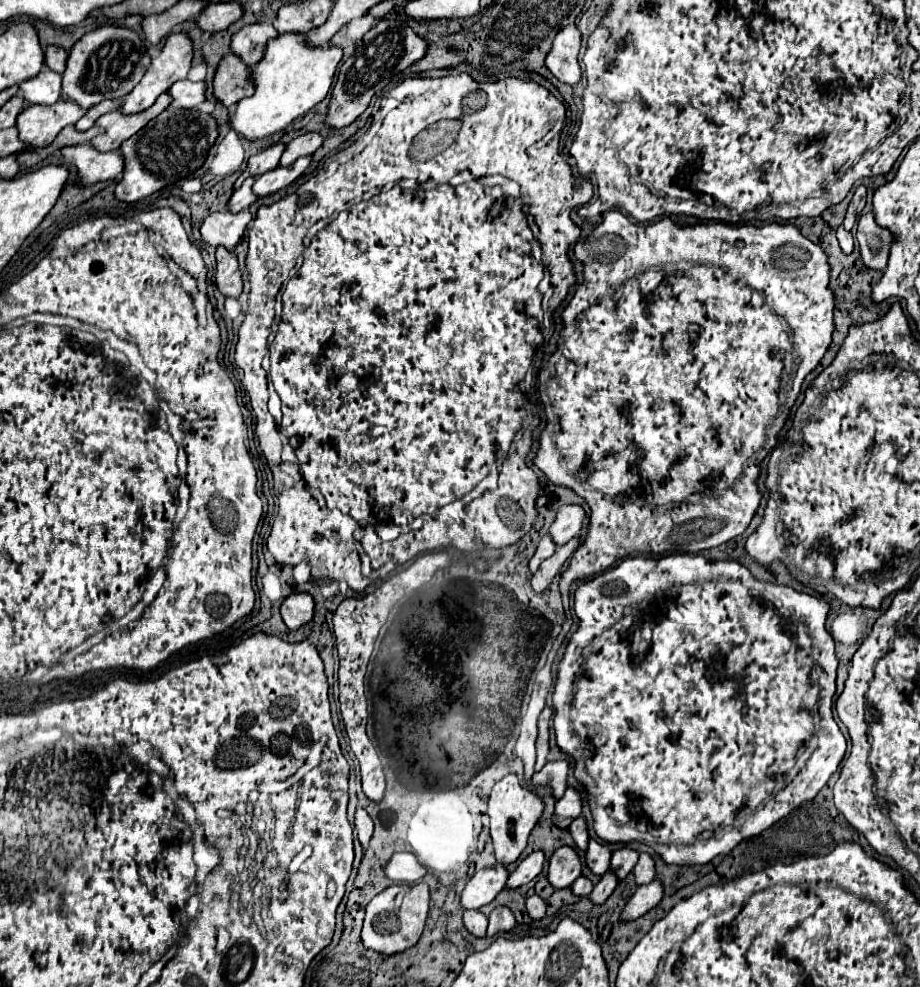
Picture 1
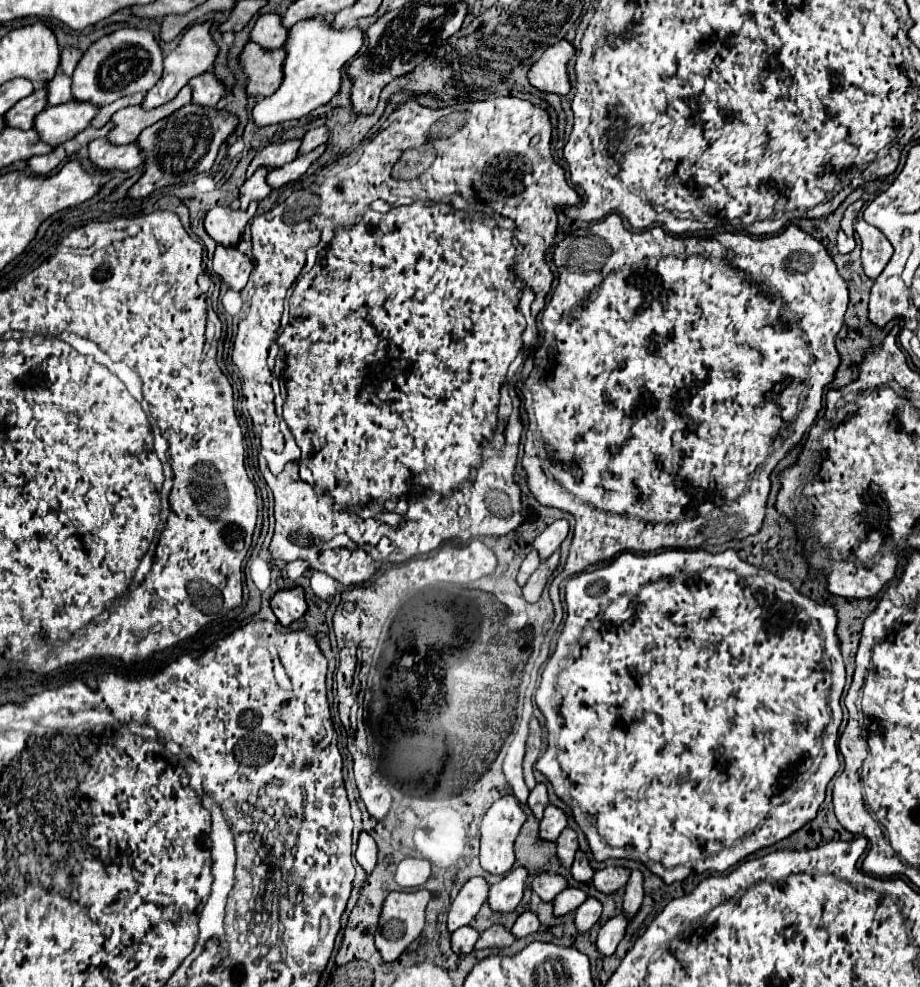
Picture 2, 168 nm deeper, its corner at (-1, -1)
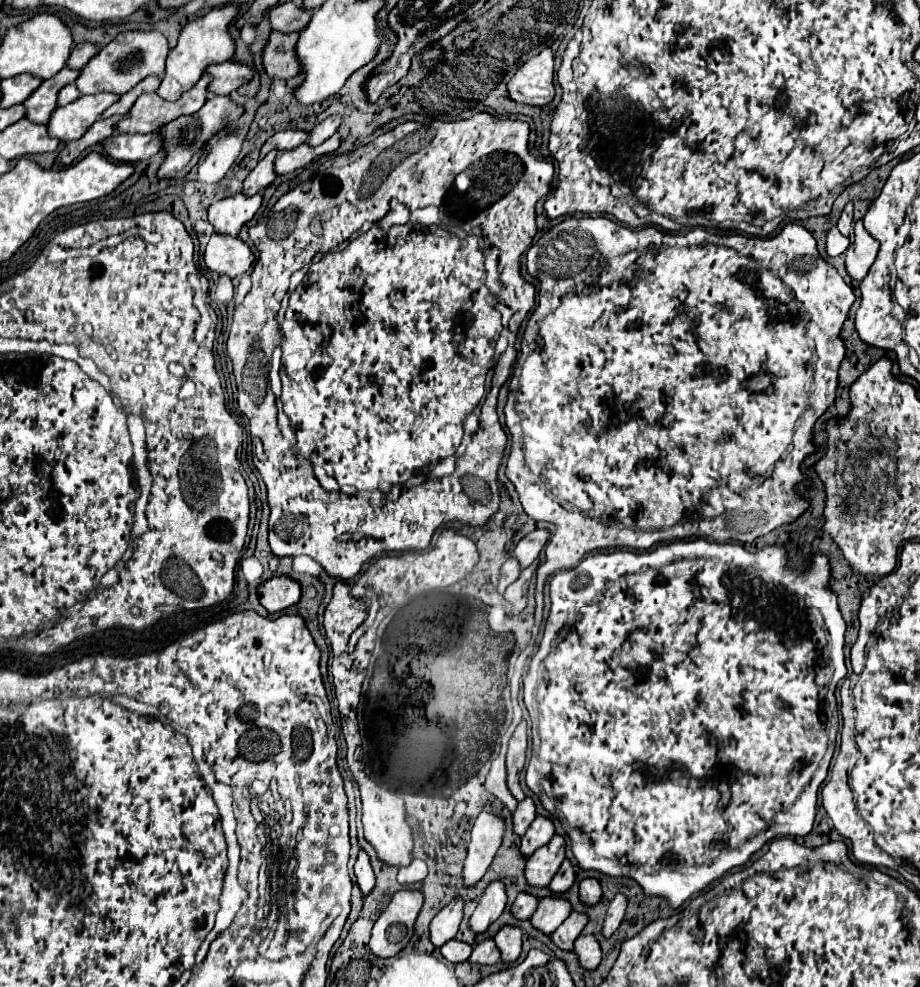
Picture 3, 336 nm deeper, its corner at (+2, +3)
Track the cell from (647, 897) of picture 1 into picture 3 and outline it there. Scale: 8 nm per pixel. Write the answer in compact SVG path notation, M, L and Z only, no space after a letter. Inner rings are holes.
M594 934L578 936L578 940L574 942L574 952L578 954L580 964L588 970L594 970L602 960L602 948L600 948L600 942L596 940Z

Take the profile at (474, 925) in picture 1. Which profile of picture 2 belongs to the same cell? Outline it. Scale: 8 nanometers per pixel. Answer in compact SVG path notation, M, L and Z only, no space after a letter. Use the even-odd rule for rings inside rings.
M471 926L459 928L451 934L451 948L455 954L471 954L477 938L479 938L479 932L473 930Z

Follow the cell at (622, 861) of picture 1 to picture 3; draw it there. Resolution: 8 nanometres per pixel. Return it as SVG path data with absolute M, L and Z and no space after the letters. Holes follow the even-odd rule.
M586 878L580 882L580 900L586 904L598 904L602 898L602 888L596 878Z

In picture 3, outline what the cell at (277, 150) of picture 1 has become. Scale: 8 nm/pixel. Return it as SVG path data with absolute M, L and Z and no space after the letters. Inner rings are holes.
M286 130L286 132L278 132L272 138L266 140L266 144L260 150L260 156L264 156L270 150L294 150L296 146L304 144L308 140L308 132L294 132L294 130Z

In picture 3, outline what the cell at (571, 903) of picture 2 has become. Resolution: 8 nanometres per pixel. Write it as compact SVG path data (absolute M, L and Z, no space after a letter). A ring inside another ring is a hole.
M548 896L542 898L538 904L538 910L532 916L532 926L550 934L556 930L558 924L572 912L572 904L566 898L560 896Z

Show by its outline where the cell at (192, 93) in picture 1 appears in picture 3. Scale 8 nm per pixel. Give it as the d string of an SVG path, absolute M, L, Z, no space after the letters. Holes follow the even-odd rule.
M224 62L224 64L214 64L204 70L212 78L208 84L208 94L218 94L218 96L228 96L230 92L238 90L242 84L246 84L252 78L250 68L238 62Z

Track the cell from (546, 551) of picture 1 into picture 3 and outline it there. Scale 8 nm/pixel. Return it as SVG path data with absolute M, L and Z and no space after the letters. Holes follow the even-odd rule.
M510 558L504 562L502 572L500 572L500 582L498 582L498 592L504 592L516 578L520 576L520 564L516 558Z

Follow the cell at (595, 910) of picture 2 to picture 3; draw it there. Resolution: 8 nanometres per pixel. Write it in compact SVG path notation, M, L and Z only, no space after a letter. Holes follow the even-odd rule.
M572 912L552 934L552 940L556 946L560 946L562 950L572 950L574 948L574 940L582 934L584 926L588 924L588 916L584 912Z

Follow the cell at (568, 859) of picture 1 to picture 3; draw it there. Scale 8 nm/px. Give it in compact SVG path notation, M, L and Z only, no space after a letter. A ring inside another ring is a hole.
M520 892L518 898L516 898L516 902L514 902L514 906L512 906L512 914L514 914L516 918L520 918L520 920L530 918L530 916L536 912L538 902L540 902L538 896L528 894L528 892Z

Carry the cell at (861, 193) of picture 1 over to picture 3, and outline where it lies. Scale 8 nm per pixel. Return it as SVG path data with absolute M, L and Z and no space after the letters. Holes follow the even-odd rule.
M852 202L846 204L846 208L844 208L844 212L842 212L840 220L838 220L838 230L840 230L844 236L848 236L848 234L852 232Z

